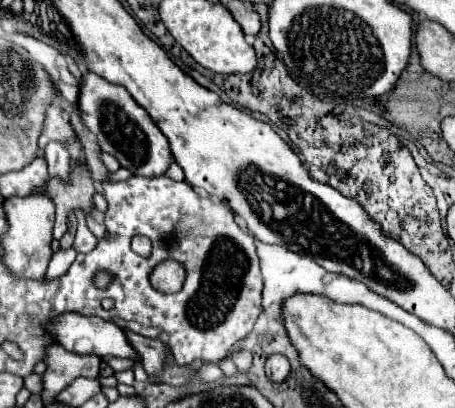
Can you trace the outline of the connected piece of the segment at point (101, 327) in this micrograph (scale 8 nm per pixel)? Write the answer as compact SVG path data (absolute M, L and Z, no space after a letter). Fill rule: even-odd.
M65 314L55 320L51 330L57 336L57 342L75 354L119 356L133 360L139 358L137 350L129 344L125 332L117 324L101 318Z

